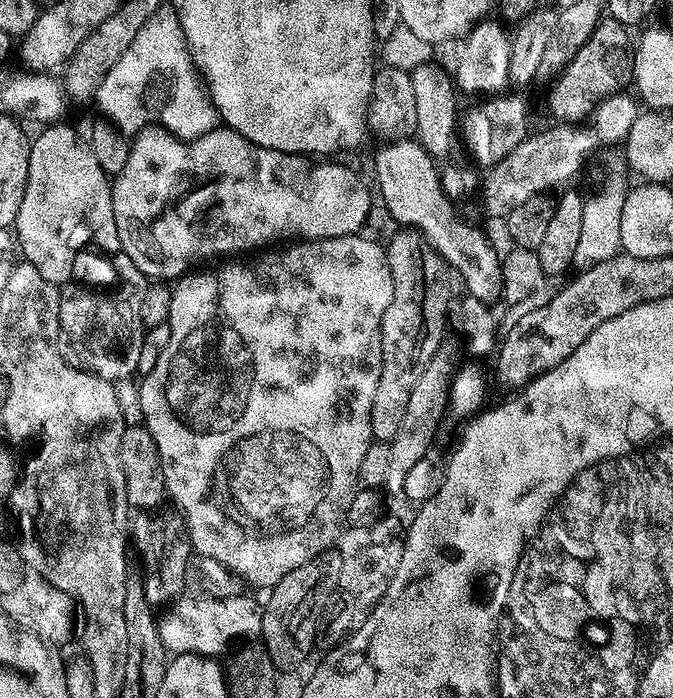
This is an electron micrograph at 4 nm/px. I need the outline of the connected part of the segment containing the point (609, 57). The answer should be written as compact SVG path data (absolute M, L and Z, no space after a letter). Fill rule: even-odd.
M601 20L599 30L592 32L590 38L576 51L576 55L563 65L560 77L548 96L555 119L560 122L580 122L593 111L604 97L611 95L621 87L620 84L630 72L629 29L616 20ZM604 32L604 36L603 33ZM584 116L584 117L583 117Z

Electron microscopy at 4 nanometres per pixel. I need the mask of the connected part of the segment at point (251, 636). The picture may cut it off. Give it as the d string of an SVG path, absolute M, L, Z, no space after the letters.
M247 594L225 600L196 599L200 600L181 599L175 605L177 608L172 621L166 626L163 625L164 645L169 653L189 652L195 656L220 658L223 657L224 651L227 653L229 649L241 642L255 641L261 635L264 605L259 599L256 601L254 597Z

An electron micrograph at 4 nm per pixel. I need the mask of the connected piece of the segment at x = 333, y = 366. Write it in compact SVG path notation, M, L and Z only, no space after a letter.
M364 234L292 242L265 251L261 256L264 257L253 264L224 262L221 268L208 268L205 272L192 270L171 285L168 315L170 342L166 342L166 350L158 354L154 370L150 370L150 374L143 376L139 382L140 412L144 415L142 424L158 450L167 495L184 511L182 519L193 549L201 556L214 558L214 562L222 562L222 566L247 583L249 580L263 590L271 590L282 577L290 574L290 570L294 570L294 566L310 562L310 558L337 543L340 524L342 528L350 502L358 491L358 466L362 466L362 457L374 442L370 430L370 410L374 390L382 374L380 327L386 306L390 306L390 298L394 298L394 278L385 245L376 240L367 240Z

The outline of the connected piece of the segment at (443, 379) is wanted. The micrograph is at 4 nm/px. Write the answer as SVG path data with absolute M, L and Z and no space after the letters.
M441 346L430 358L430 366L422 370L418 383L410 394L410 402L402 417L402 423L394 438L387 441L390 450L390 462L386 473L386 482L383 491L403 493L406 473L426 454L436 443L436 430L440 424L440 418L449 411L449 385L453 379L454 367L452 368L452 352L448 346Z

